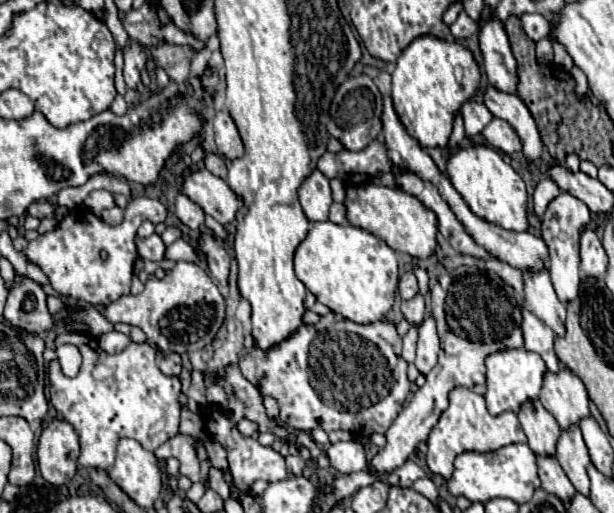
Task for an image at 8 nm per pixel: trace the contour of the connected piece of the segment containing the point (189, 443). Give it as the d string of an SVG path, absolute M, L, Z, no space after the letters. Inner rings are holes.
M177 434L169 438L165 444L161 444L155 450L155 456L159 460L167 460L175 456L181 462L179 474L187 476L191 482L199 480L199 456L197 456L197 438L187 436L187 434Z

